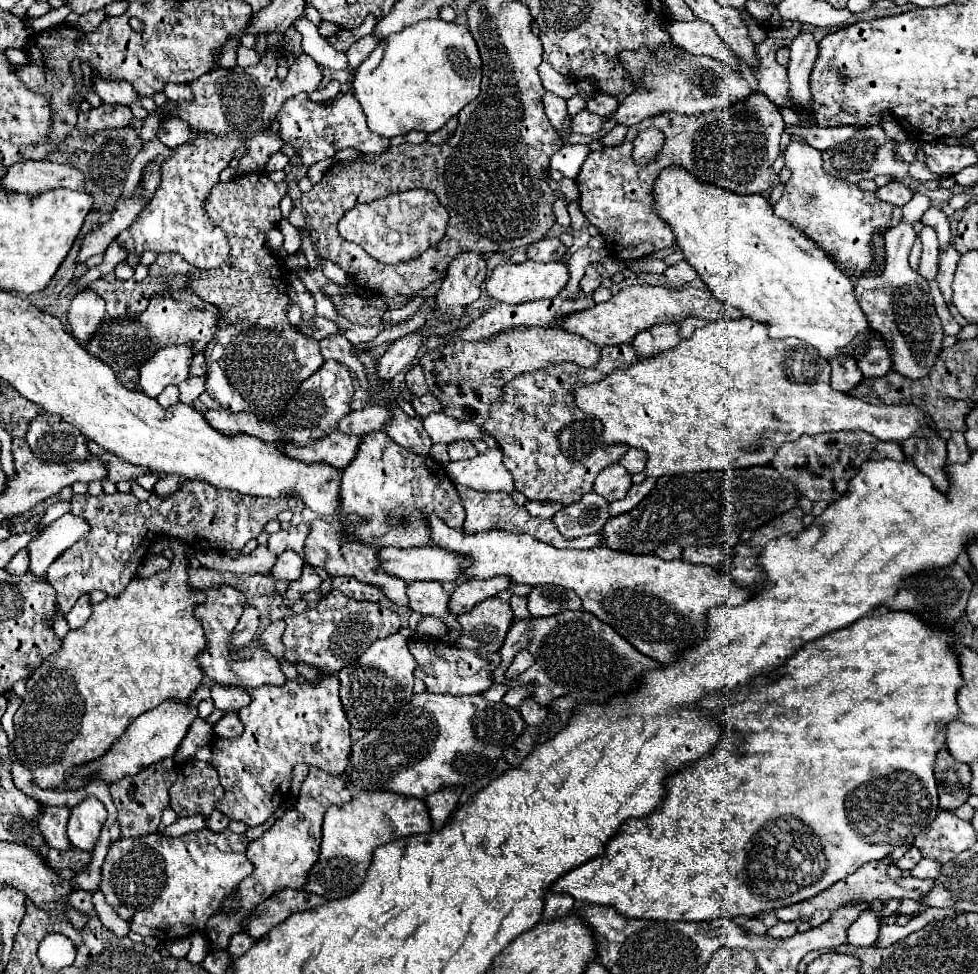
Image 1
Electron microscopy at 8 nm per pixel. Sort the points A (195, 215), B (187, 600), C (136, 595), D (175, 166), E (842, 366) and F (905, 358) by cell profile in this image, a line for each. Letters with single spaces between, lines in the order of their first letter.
A D
B C
E
F

